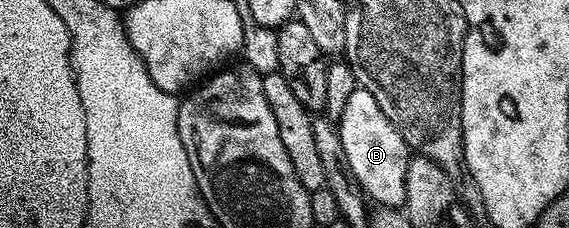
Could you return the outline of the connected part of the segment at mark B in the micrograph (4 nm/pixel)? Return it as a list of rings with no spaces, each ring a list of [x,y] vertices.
[[[357,87],[342,111],[337,129],[350,162],[352,177],[361,192],[375,204],[401,208],[405,201],[406,167],[412,156],[411,150],[397,128],[378,106],[374,95]]]

